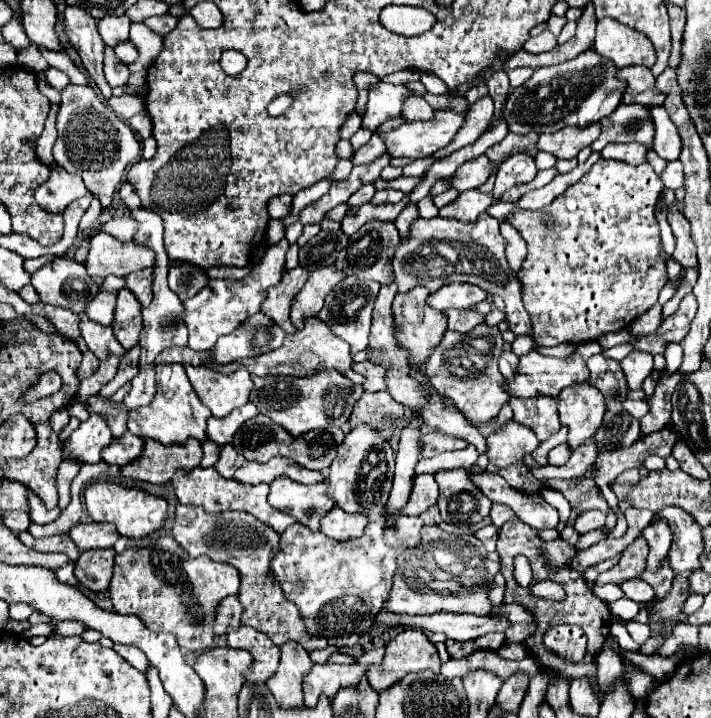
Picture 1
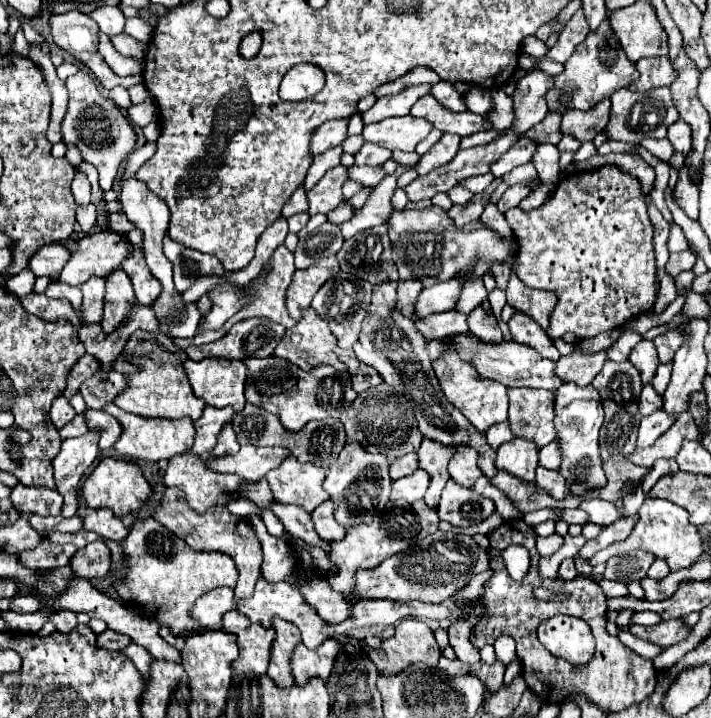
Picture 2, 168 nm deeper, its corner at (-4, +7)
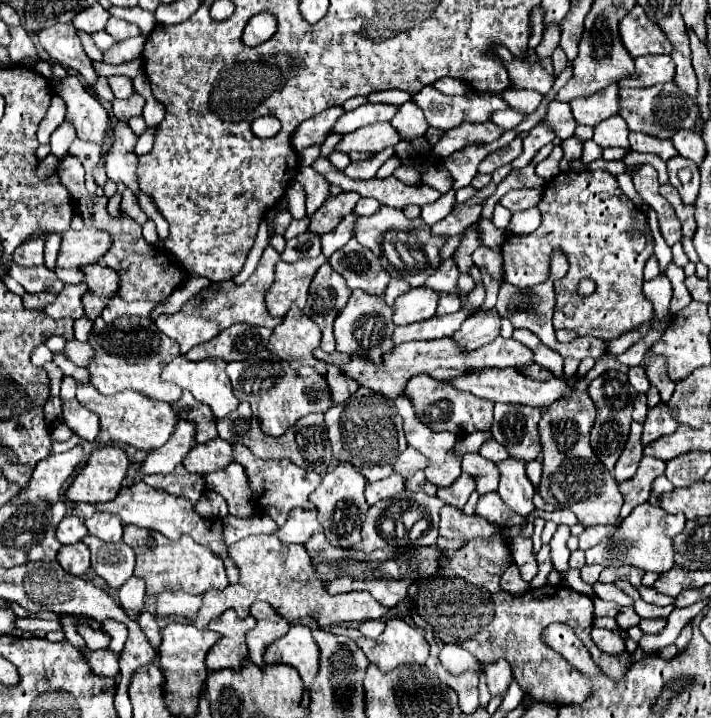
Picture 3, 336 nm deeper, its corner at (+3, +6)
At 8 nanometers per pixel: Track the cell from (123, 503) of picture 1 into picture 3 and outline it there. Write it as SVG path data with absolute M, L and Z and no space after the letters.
M109 445L95 449L87 465L81 469L81 473L67 489L65 497L71 503L91 505L113 501L121 491L121 483L127 475L127 469L129 461L121 447Z

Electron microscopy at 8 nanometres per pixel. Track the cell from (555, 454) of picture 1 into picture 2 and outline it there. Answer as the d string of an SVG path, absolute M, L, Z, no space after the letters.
M556 442L546 444L546 446L540 450L540 454L538 454L538 456L540 456L540 466L542 466L542 468L558 470L562 456L560 456L560 448L558 448L558 444L556 444Z

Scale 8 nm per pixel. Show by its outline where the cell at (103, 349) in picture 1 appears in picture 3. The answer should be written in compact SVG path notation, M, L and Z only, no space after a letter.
M11 265L9 267L9 275L19 281L27 293L41 293L41 291L49 291L53 295L59 295L65 287L63 281L57 279L57 275L53 271L49 271L45 265L37 265L37 267L19 267L19 265Z

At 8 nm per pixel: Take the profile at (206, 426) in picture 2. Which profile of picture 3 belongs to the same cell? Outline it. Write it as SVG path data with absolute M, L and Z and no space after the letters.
M181 419L177 423L177 429L173 437L159 449L147 455L147 459L141 465L141 473L171 473L195 447L195 423Z

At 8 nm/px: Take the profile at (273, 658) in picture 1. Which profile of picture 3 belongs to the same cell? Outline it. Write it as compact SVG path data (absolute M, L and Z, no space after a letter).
M225 611L221 617L209 623L211 631L221 633L221 641L211 649L205 659L209 671L219 669L241 669L247 659L247 643L245 637L251 629L255 629L257 621L253 617L239 619L233 611Z

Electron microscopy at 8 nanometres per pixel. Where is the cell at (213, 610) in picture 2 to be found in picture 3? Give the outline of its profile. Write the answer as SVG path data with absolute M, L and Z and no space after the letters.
M165 591L157 597L157 615L179 615L187 621L195 621L203 595L189 595L181 591Z

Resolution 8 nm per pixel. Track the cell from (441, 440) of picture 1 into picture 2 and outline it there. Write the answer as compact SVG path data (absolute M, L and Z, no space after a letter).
M422 440L422 446L418 448L418 466L430 474L430 486L424 494L424 500L428 506L436 506L440 500L440 492L444 484L448 482L448 460L452 458L454 450L450 446L442 446L440 442Z

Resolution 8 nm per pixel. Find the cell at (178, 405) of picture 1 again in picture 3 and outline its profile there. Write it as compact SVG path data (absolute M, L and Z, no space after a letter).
M99 317L93 323L89 343L95 349L95 361L89 365L91 385L101 395L115 395L119 391L133 389L155 401L175 403L181 399L183 391L177 389L177 385L163 383L161 379L163 367L171 363L177 355L181 355L179 345L173 339L161 335L161 331L155 327L151 319L125 319L109 327Z

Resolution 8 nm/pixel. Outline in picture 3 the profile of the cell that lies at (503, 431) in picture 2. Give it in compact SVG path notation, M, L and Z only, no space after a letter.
M489 439L489 441L485 441L485 443L481 445L479 453L481 453L485 459L493 461L493 463L497 463L497 461L503 461L503 459L507 457L507 451L505 451L505 447L503 447L501 443L497 443L495 439Z

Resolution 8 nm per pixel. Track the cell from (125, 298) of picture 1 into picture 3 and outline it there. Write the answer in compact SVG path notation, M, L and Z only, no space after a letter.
M85 265L85 283L89 285L83 305L85 305L85 315L95 321L101 317L103 309L109 305L109 301L117 295L119 291L119 275L115 269L103 267L103 265Z

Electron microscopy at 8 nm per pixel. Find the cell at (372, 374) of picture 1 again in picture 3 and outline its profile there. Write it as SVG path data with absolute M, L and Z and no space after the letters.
M327 365L327 375L329 377L329 387L331 387L331 395L333 395L333 405L339 405L343 401L347 401L361 385L357 383L357 379L347 377L343 373L341 367L337 365Z

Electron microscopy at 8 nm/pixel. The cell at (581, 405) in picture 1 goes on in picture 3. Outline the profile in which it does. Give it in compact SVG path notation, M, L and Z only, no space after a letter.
M573 391L565 397L559 397L553 407L547 407L553 413L543 413L539 421L539 435L543 445L543 475L541 475L541 495L547 503L553 503L561 509L569 509L577 515L579 523L585 527L591 525L613 525L619 519L621 493L617 481L611 473L597 461L589 445L589 433L597 417L597 407L587 391Z

